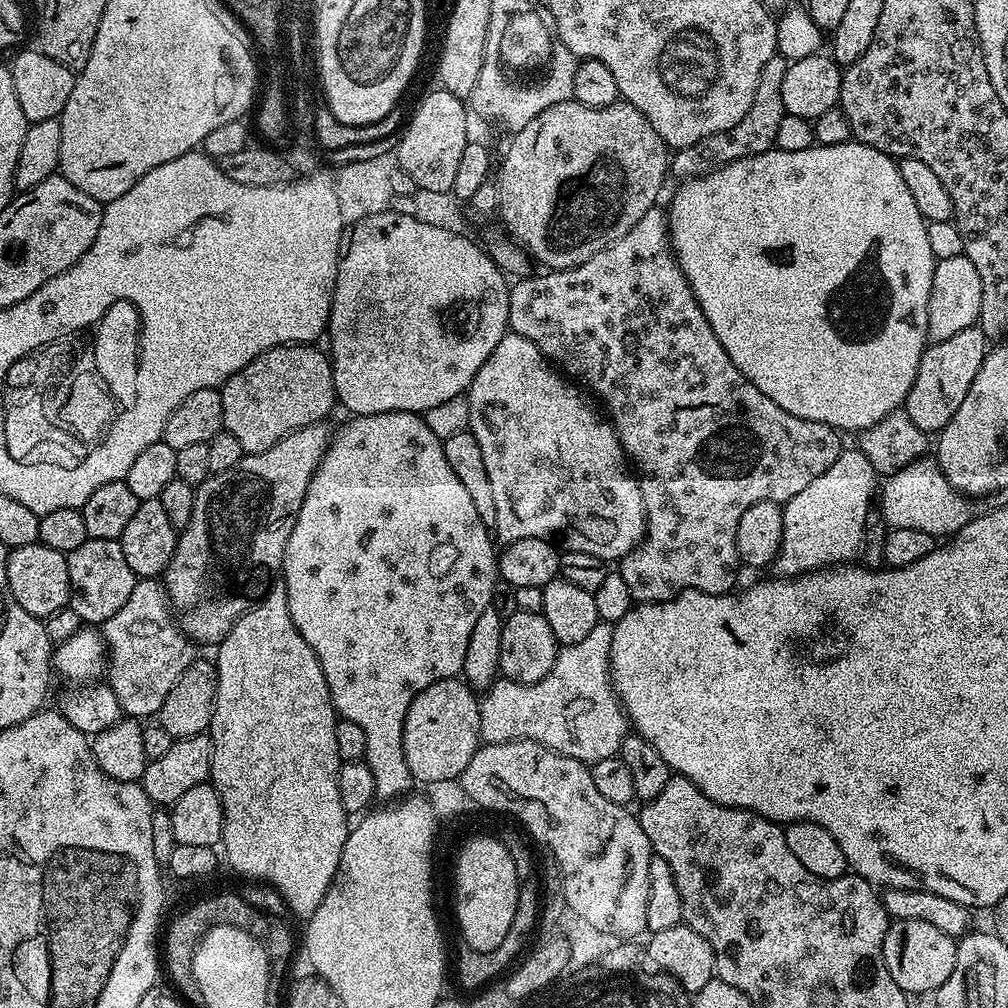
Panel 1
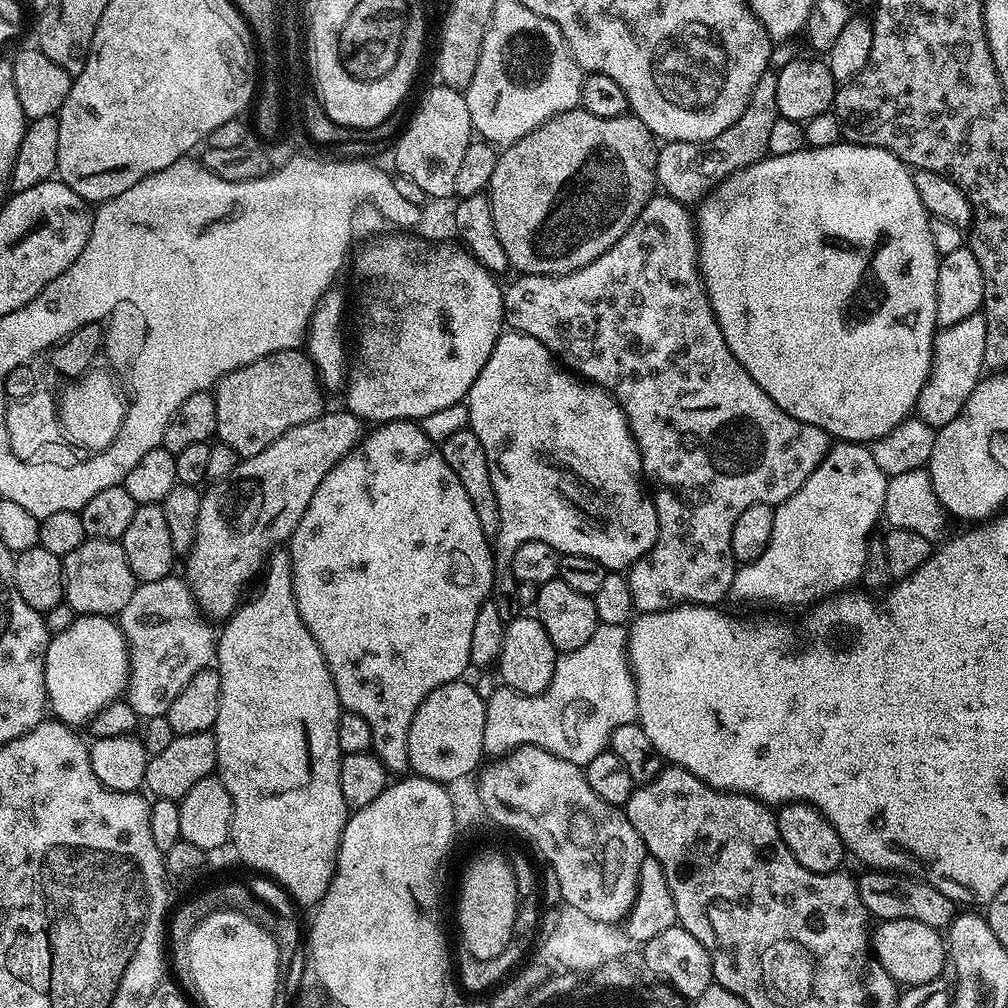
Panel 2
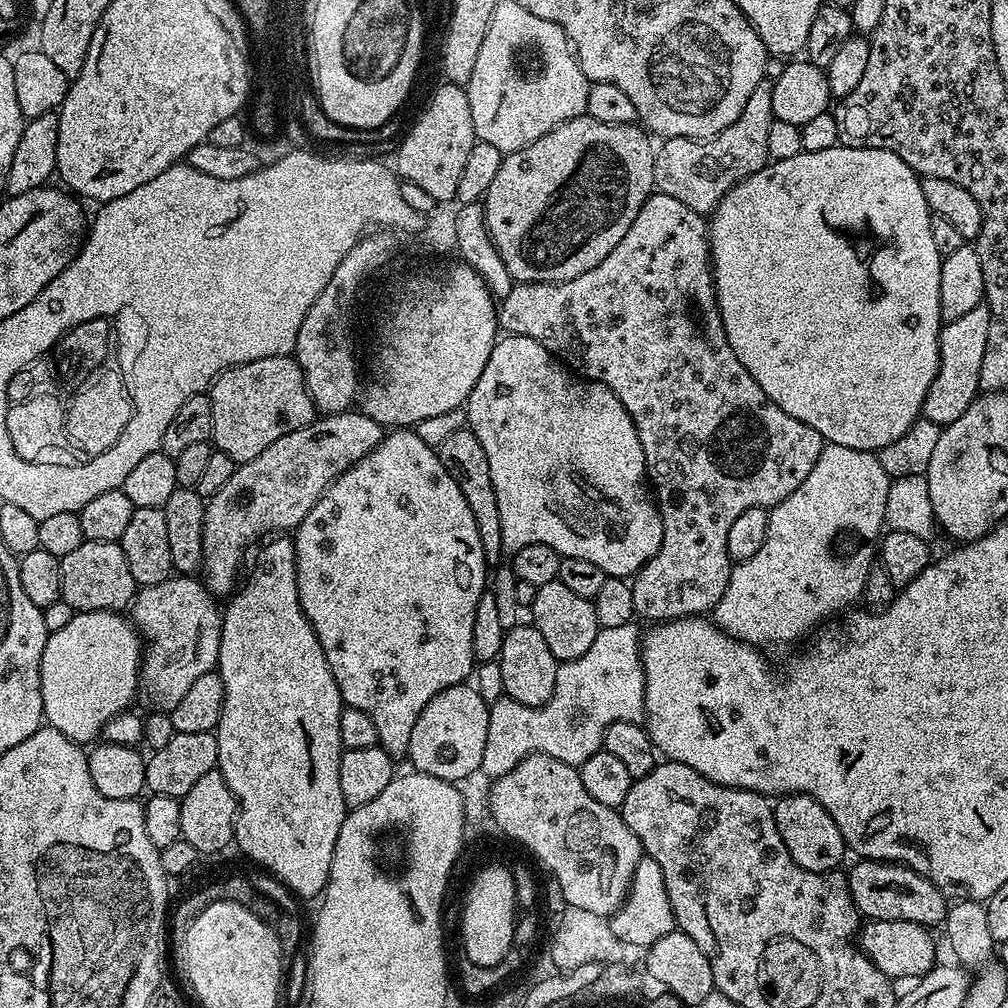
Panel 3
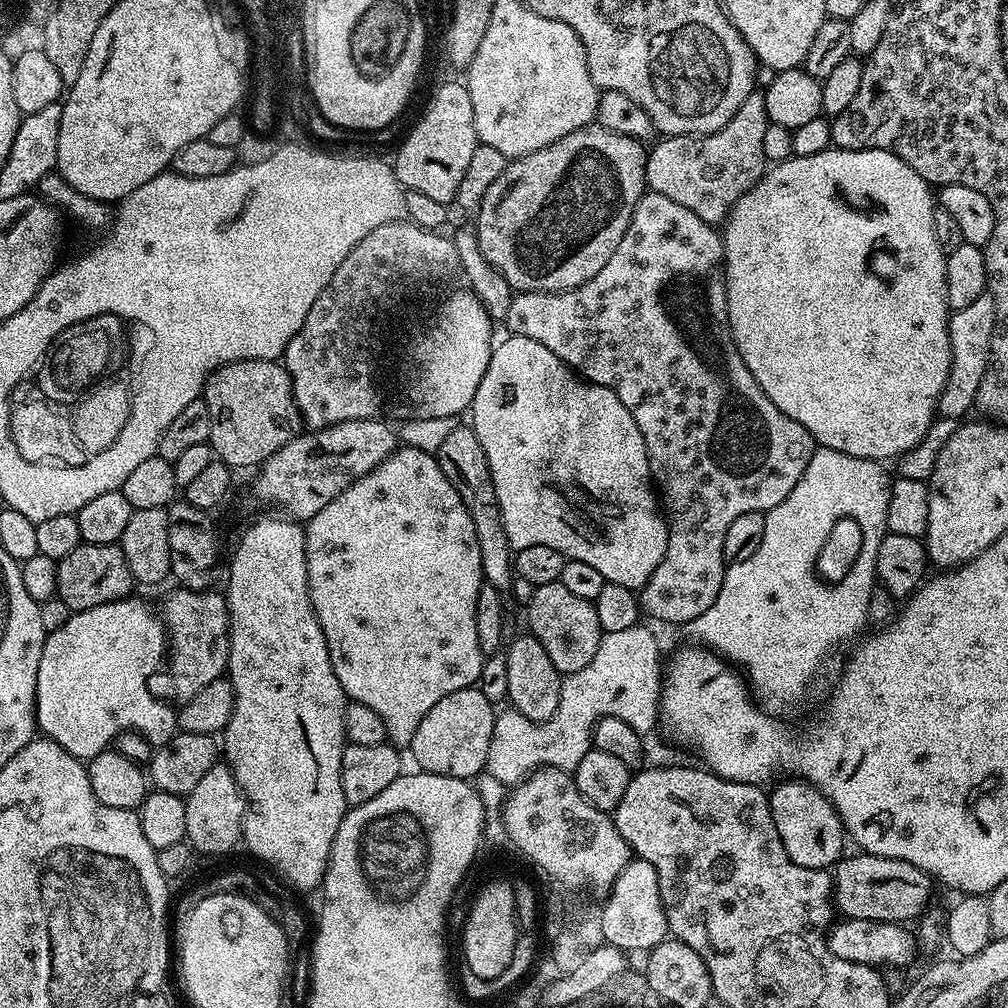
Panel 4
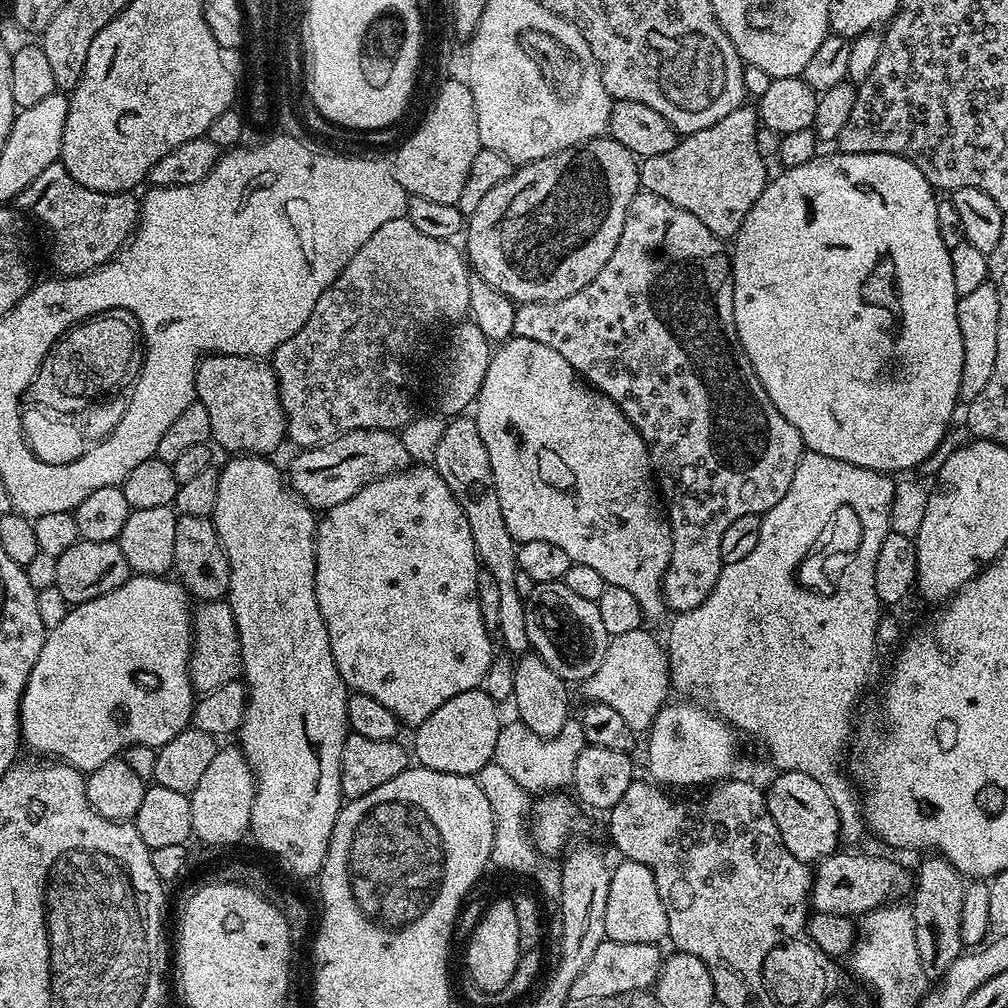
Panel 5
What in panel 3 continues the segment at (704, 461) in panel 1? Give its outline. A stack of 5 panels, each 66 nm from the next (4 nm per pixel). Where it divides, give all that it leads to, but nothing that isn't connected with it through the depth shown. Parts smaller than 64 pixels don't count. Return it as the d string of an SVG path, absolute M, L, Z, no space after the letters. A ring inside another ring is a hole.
M653 191L648 201L638 210L638 218L630 222L630 230L622 234L622 242L594 266L594 270L586 270L578 278L570 278L561 284L521 284L513 283L510 294L498 304L498 324L507 335L534 338L542 347L557 360L563 362L573 373L581 377L597 381L609 388L626 406L626 414L634 422L634 430L638 430L638 442L642 442L644 455L644 471L651 487L654 499L660 509L662 518L662 546L650 562L646 562L631 577L632 593L634 594L634 610L639 619L647 622L663 622L677 620L679 616L699 616L708 614L715 609L716 603L726 594L726 586L730 582L730 574L734 561L730 558L726 538L730 538L730 526L734 526L742 514L751 508L771 509L782 502L814 470L814 462L818 462L818 454L824 449L826 441L806 422L798 422L798 418L790 418L786 410L782 410L773 400L750 378L750 370L738 362L738 354L730 350L730 342L726 338L726 330L722 326L722 318L716 301L716 287L712 281L712 261L708 251L709 225L701 213L690 210L690 206L678 202L678 198L670 198L670 194Z

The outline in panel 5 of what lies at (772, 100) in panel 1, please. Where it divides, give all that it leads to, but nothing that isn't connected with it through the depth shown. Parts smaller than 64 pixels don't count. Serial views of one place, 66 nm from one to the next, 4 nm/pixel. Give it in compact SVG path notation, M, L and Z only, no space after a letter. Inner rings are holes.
M748 107L730 110L712 128L689 132L677 139L674 150L645 156L638 164L643 191L658 194L658 198L666 198L666 202L674 202L682 210L690 210L710 234L725 242L735 237L746 214L750 214L750 206L758 202L770 179L770 171L764 165L766 157L758 154L758 112L755 107Z

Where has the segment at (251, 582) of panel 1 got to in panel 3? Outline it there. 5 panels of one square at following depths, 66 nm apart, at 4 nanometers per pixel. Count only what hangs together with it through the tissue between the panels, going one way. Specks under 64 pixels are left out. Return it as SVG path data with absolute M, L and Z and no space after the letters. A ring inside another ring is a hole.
M359 410L324 414L306 427L278 438L278 442L274 442L274 446L266 446L258 458L236 467L234 474L230 474L230 479L226 481L226 486L207 497L204 505L202 583L208 592L216 598L227 597L237 587L236 575L240 572L240 563L248 547L255 540L263 541L277 534L291 533L300 525L302 518L310 514L314 502L318 502L324 489L331 486L346 469L354 467L363 456L370 454L385 435L381 424Z

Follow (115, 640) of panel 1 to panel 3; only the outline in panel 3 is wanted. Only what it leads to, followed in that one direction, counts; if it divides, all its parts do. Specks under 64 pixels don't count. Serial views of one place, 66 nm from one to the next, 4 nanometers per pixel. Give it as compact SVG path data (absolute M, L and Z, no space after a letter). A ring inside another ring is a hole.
M173 574L166 582L137 591L130 605L130 620L144 643L138 696L153 708L153 713L170 714L182 702L186 690L219 665L222 612L215 603L212 594L192 574Z

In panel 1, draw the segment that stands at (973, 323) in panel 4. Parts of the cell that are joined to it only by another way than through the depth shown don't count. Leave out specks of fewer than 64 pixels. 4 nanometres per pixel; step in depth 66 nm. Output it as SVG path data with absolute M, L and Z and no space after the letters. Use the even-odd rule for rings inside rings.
M978 326L961 330L954 334L954 338L929 343L925 347L916 377L902 405L910 422L924 433L939 434L946 422L950 422L950 418L958 414L962 398L970 394L970 382L974 382L974 374L978 374L982 366L985 351L986 337Z

